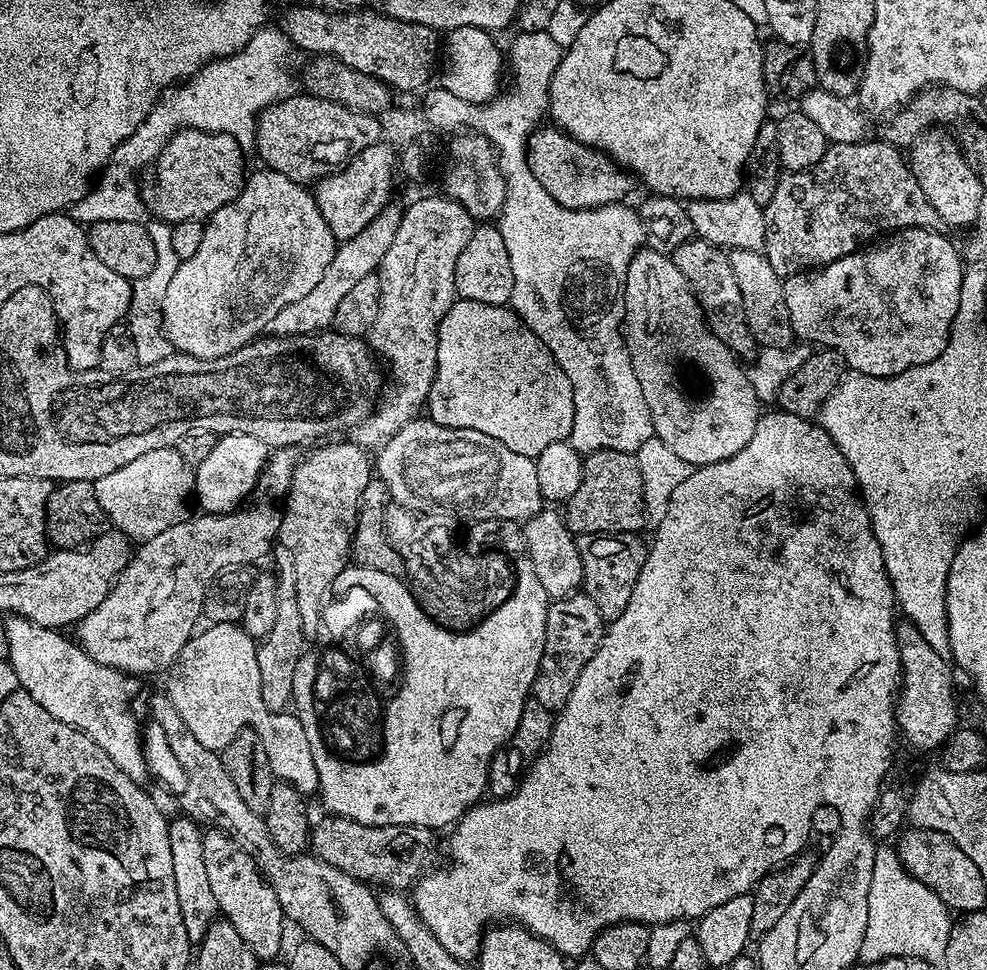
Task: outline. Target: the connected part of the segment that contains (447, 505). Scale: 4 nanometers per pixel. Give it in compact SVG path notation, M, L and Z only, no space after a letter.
M417 418L402 426L374 456L374 472L386 486L391 503L408 512L421 512L424 516L449 516L452 520L518 520L527 522L540 513L545 503L538 486L538 470L533 457L517 454L502 442L478 430L451 428L431 418Z

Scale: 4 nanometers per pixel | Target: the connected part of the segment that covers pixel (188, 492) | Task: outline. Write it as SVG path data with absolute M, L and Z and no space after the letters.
M171 447L141 454L134 462L118 466L114 474L95 481L94 487L111 527L123 532L129 541L143 542L186 519L190 512L188 499L191 501L194 496L195 476L193 465L187 464Z

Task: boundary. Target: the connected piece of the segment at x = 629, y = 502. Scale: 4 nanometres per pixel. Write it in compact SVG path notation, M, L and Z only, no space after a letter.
M598 450L583 457L584 469L578 490L566 501L562 515L576 536L603 536L614 532L639 533L646 524L642 498L642 474L635 455L618 450Z

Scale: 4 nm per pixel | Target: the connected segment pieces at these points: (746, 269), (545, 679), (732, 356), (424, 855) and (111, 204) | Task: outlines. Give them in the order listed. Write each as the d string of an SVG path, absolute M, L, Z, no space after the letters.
M731 249L728 252L730 270L734 270L734 278L738 281L738 290L742 290L746 322L750 326L752 336L757 345L769 348L786 348L793 343L794 333L790 320L790 296L784 293L785 277L770 266L767 255L763 251Z
M577 590L560 600L552 600L546 614L546 642L540 659L540 669L532 683L531 699L542 702L542 706L559 710L570 698L574 682L586 662L600 649L600 643L606 631L606 621L598 614L598 606L590 602L583 591Z
M645 247L637 252L634 259L630 262L628 273L624 279L624 323L622 331L624 334L624 345L628 348L630 362L634 366L634 374L638 378L638 383L642 386L642 394L646 394L646 406L650 406L652 431L659 440L666 442L666 446L670 446L670 450L674 450L674 454L678 454L678 458L683 458L685 462L690 462L693 466L722 462L726 458L738 454L738 450L742 450L742 446L746 446L746 442L750 442L750 438L754 438L754 430L758 426L762 415L762 401L754 394L754 388L750 386L748 381L747 371L743 367L740 369L741 361L736 353L729 350L708 329L708 323L704 321L704 312L700 309L696 294L690 290L682 270L678 270L678 266L674 266L674 262L665 253L656 252L650 247Z
M335 814L325 815L325 819L318 825L316 823L313 825L309 835L309 843L311 851L315 856L324 860L326 863L338 868L340 871L344 871L346 874L350 874L356 880L362 880L365 884L369 886L377 886L376 884L384 884L380 886L387 886L392 890L408 890L415 885L416 881L424 875L425 872L429 871L433 867L432 864L432 847L436 844L437 833L430 828L419 828L418 826L368 826L362 822L354 822L350 818L345 816L337 816Z
M265 26L259 28L239 52L209 60L195 76L148 109L138 130L112 151L111 160L104 165L88 193L72 204L70 215L85 226L98 222L143 221L146 205L142 184L136 181L136 175L147 164L148 167L155 165L172 133L185 126L200 128L203 132L229 132L241 148L251 149L256 142L256 120L260 112L293 95L292 76L287 68L291 52L294 52L294 45L286 33L279 27Z

